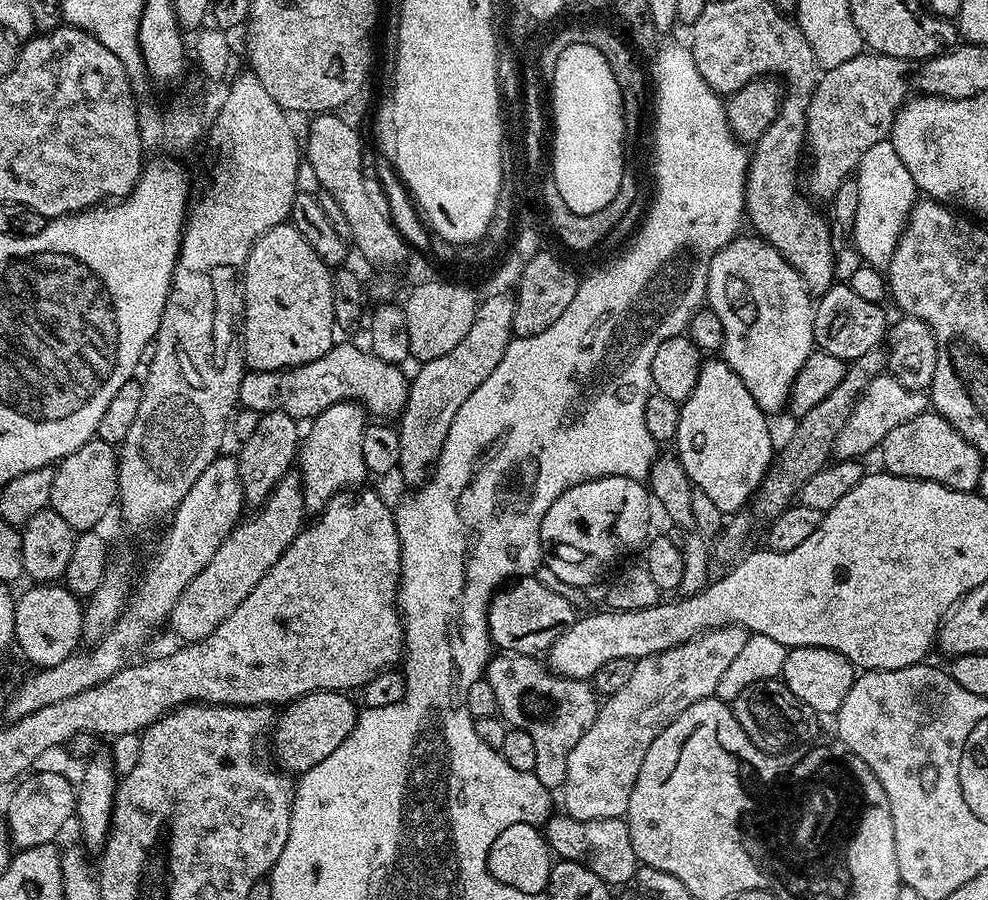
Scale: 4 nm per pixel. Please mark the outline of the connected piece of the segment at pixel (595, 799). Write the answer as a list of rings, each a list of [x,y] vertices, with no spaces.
[[[728,624],[725,628],[711,628],[665,652],[637,660],[634,674],[627,680],[626,686],[597,707],[594,722],[586,734],[574,742],[574,750],[570,750],[562,785],[563,811],[579,820],[627,817],[630,794],[634,790],[634,782],[638,782],[638,770],[642,770],[642,761],[646,759],[646,750],[650,750],[650,742],[654,742],[654,738],[658,738],[658,734],[662,734],[662,730],[666,730],[666,726],[670,726],[670,722],[674,722],[682,710],[694,706],[694,702],[715,697],[722,673],[730,667],[730,662],[734,662],[734,654],[739,654],[742,646],[746,646],[749,635],[748,629],[738,624]]]

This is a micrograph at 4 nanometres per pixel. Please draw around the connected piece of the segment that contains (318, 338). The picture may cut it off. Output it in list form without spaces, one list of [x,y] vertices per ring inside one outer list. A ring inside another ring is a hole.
[[[285,222],[274,226],[268,232],[262,233],[258,239],[252,243],[252,249],[248,255],[248,260],[242,269],[244,275],[244,308],[242,304],[242,355],[245,365],[254,372],[278,372],[285,368],[291,368],[297,364],[308,364],[314,358],[322,358],[322,354],[326,354],[326,350],[330,350],[334,343],[332,332],[337,331],[336,319],[334,318],[334,298],[332,297],[332,272],[329,265],[322,262],[322,258],[318,258],[318,254],[314,254],[314,250],[310,246],[310,242],[306,242],[306,238],[298,232],[291,222]]]

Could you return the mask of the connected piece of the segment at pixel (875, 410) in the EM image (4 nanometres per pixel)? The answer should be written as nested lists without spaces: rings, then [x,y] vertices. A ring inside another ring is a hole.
[[[891,374],[876,376],[866,386],[863,394],[852,405],[846,418],[846,426],[838,430],[838,438],[832,444],[832,451],[840,458],[864,458],[868,451],[879,449],[880,443],[894,430],[894,426],[902,426],[910,418],[929,411],[930,400],[924,392],[915,392],[902,382],[895,380]]]

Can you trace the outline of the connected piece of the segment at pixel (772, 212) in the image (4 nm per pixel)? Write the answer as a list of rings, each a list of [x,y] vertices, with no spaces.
[[[807,87],[790,89],[768,129],[755,141],[744,183],[744,208],[747,221],[757,228],[753,229],[791,262],[813,293],[823,294],[837,283],[838,244],[832,241],[830,220],[828,225],[827,218],[800,193],[800,159],[805,159],[808,143],[809,99]]]

